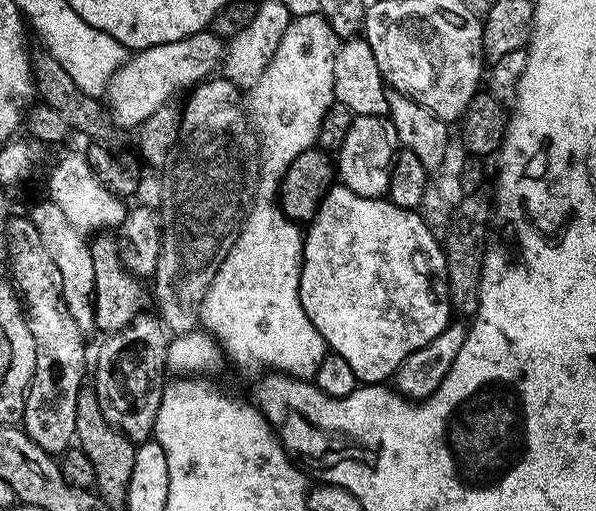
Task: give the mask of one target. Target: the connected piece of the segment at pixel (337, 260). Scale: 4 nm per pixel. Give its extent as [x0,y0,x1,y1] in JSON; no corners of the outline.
[300,184,453,383]

